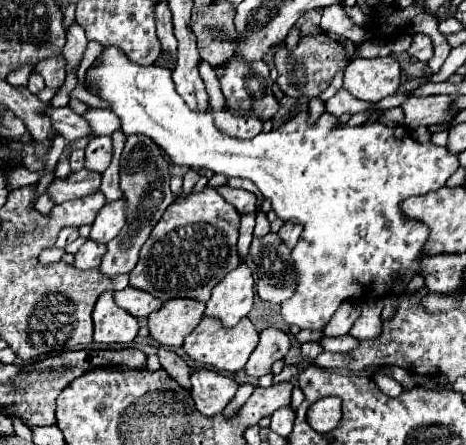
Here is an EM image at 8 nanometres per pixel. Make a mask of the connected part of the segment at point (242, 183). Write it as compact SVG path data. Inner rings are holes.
M229 179L225 185L227 185L227 187L233 187L233 189L247 189L247 191L254 193L257 197L256 210L261 207L261 204L265 199L263 195L261 195L259 189L257 189L257 187L255 187L251 181L247 181L247 179Z

